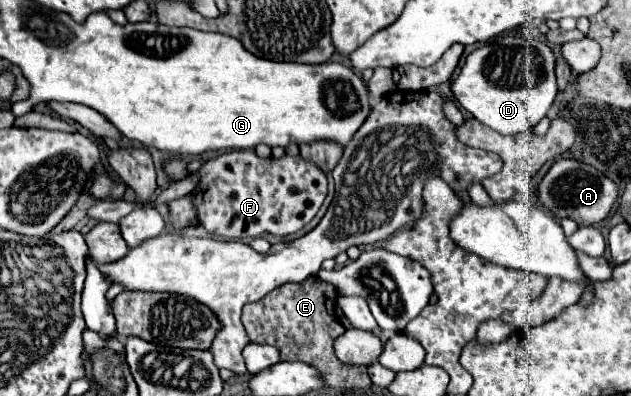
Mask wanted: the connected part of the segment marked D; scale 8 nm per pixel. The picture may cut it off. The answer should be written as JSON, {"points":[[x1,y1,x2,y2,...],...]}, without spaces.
{"points":[[502,36,496,42,480,46,466,58,460,76,452,82,452,94,464,110,492,130,500,134,522,134,546,116,556,98,554,68,556,54,546,42]]}

